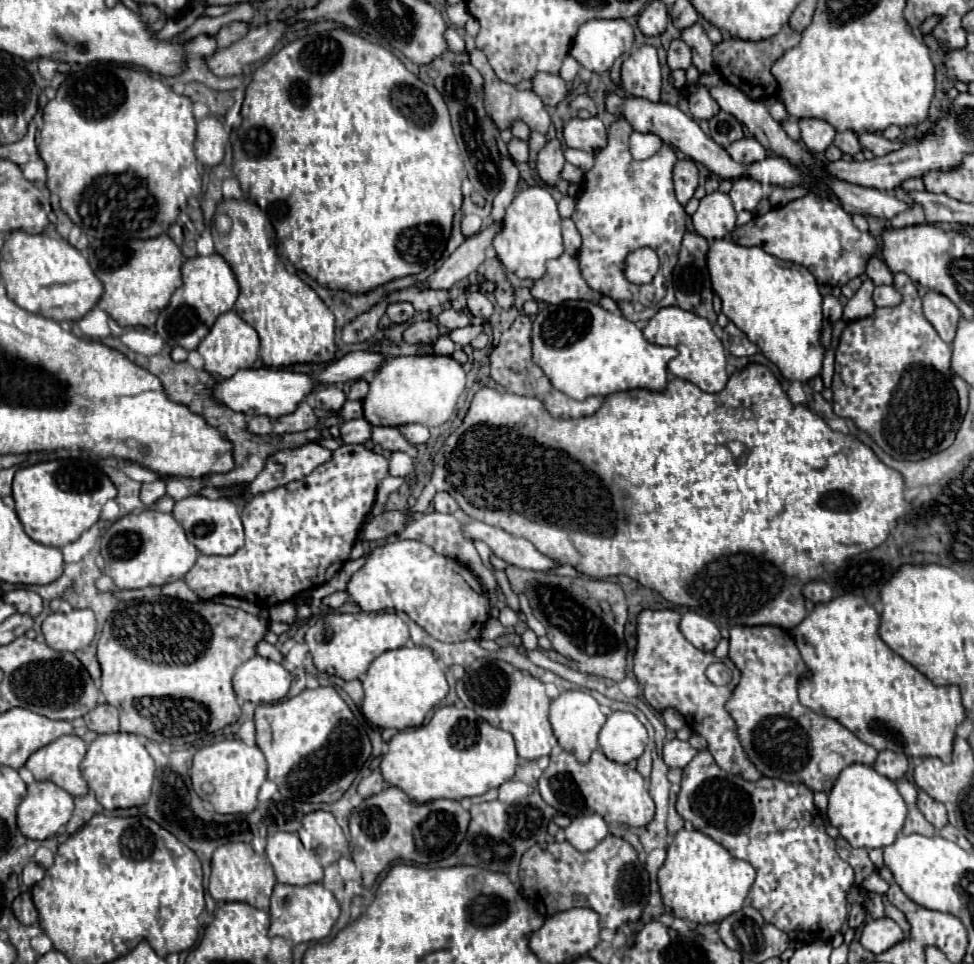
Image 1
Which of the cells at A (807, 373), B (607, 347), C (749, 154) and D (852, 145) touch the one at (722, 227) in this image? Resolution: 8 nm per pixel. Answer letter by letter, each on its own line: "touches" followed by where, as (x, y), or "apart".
A: touches (720, 239)
B: apart
C: apart
D: apart

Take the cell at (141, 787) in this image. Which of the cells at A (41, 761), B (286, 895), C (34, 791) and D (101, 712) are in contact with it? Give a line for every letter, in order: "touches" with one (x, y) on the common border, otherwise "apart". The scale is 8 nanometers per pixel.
A: touches (80, 770)
B: apart
C: apart
D: touches (108, 733)

